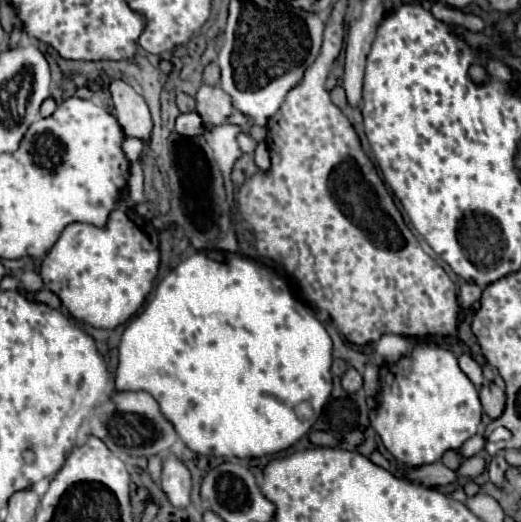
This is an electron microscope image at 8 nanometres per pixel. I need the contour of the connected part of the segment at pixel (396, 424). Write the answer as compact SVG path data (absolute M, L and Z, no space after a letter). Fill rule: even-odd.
M419 343L409 349L395 365L391 365L393 375L383 377L381 403L371 411L371 425L379 433L387 451L407 467L421 467L435 463L449 449L459 449L467 439L471 439L481 423L481 403L475 385L459 369L457 357L439 345Z

